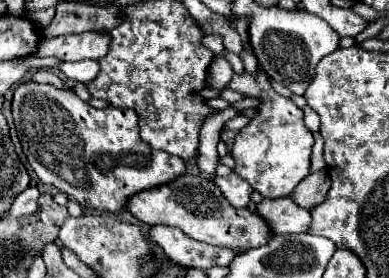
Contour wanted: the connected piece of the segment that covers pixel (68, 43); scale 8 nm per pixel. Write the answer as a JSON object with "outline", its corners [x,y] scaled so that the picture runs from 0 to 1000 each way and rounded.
{"outline":[[[254,115],[172,122],[147,137],[111,137],[95,173],[95,201],[141,201],[152,216],[249,216],[275,194],[280,129]]]}

